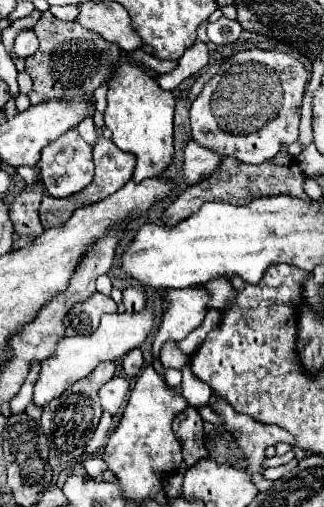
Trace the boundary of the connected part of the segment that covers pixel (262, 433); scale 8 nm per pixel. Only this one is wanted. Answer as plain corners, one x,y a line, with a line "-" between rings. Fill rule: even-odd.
211,397
211,407
221,415
225,421
225,429
233,433
233,439
241,449
245,449
245,457
249,457
249,471
263,473
261,461
265,459
265,449
280,442
294,445
295,437
277,425
265,425
249,415
235,413
229,403
221,401
219,397

